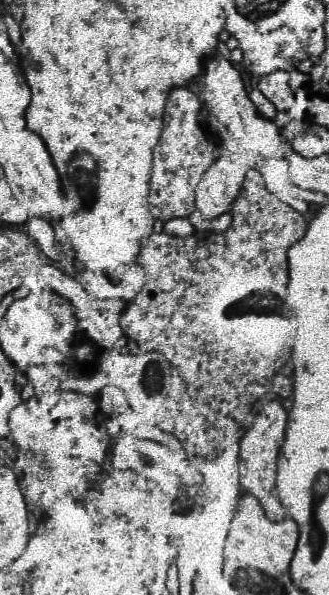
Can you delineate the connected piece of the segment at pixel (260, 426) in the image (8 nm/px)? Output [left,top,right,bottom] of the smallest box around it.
[240,402,288,522]

